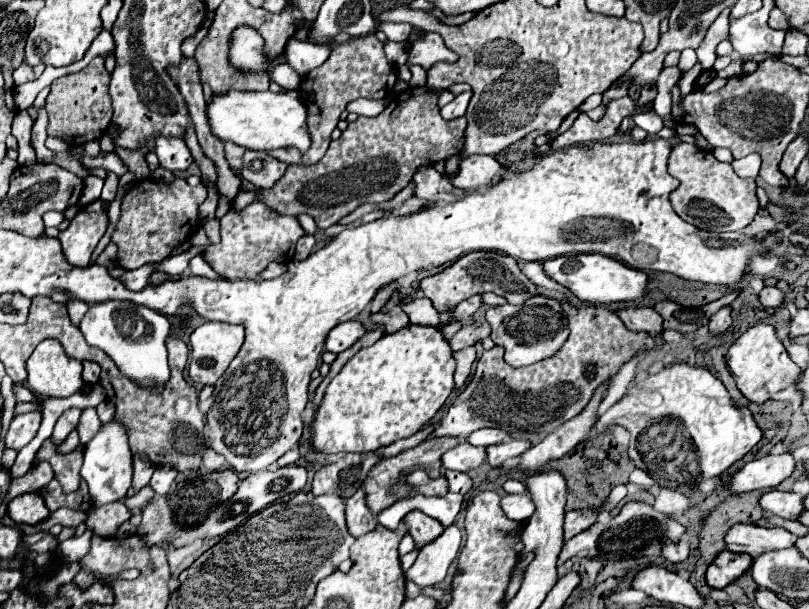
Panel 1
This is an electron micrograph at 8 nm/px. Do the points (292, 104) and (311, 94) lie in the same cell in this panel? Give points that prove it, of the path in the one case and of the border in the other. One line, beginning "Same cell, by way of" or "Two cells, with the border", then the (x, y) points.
Two cells, with the border (267, 151), (295, 146), (300, 152), (304, 153), (310, 147), (311, 140), (306, 126), (306, 107), (303, 107), (302, 97), (298, 91)

